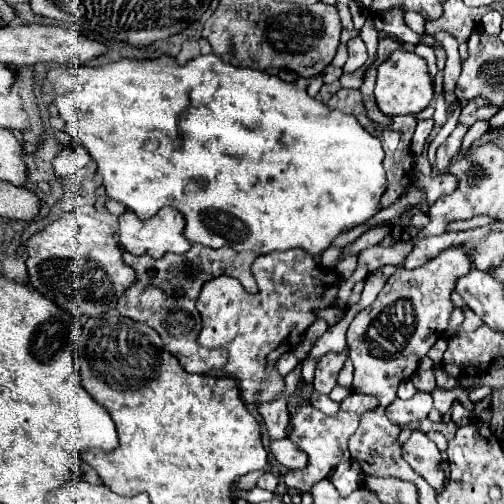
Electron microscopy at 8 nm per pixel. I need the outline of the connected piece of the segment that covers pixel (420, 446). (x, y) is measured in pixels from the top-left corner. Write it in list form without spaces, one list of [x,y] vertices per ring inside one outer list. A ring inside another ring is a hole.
[[[412,430],[408,442],[402,446],[402,458],[424,478],[428,484],[440,492],[444,484],[444,472],[438,468],[440,464],[440,450],[438,446],[422,432],[422,430]]]

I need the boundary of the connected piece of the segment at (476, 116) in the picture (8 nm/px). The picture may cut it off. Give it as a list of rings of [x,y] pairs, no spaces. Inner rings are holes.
[[[470,100],[470,102],[462,108],[462,112],[460,112],[460,116],[458,116],[458,124],[470,128],[470,126],[472,126],[474,122],[478,122],[478,120],[488,120],[488,118],[494,116],[498,110],[500,110],[500,108],[492,108],[492,104],[484,104],[484,100]]]

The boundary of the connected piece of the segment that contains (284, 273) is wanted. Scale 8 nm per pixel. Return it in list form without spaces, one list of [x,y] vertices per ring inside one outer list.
[[[300,248],[260,256],[252,264],[252,272],[258,294],[248,294],[236,278],[218,276],[204,284],[196,308],[202,316],[200,346],[222,346],[230,352],[224,372],[238,380],[242,400],[258,406],[274,400],[282,392],[284,380],[274,372],[276,360],[298,346],[306,328],[316,320],[316,308],[334,304],[340,280],[336,272],[316,264],[312,256]]]

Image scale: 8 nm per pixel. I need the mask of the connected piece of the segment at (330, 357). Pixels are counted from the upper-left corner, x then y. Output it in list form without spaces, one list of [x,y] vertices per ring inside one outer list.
[[[348,348],[342,352],[328,352],[322,358],[318,358],[314,390],[318,390],[320,394],[330,394],[332,388],[336,386],[338,372],[342,370],[346,360],[348,360]]]

